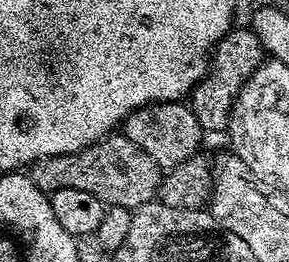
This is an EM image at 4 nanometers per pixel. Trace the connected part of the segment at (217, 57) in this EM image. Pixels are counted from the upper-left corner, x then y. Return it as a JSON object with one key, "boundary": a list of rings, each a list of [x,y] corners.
{"boundary":[[[247,26],[239,27],[228,31],[216,42],[216,49],[210,56],[208,72],[190,92],[190,106],[194,117],[198,117],[201,132],[223,132],[227,128],[236,96],[248,84],[248,78],[256,72],[257,67],[265,62],[266,52],[260,39]]]}

